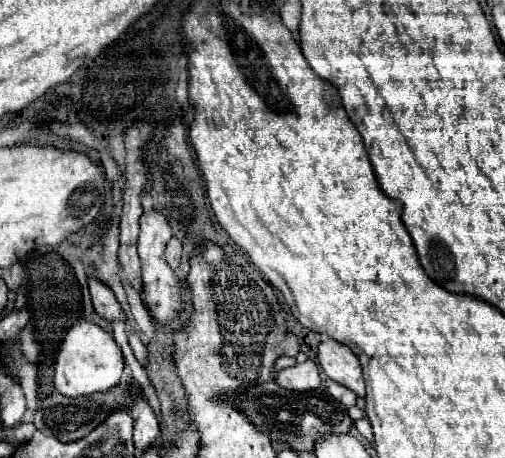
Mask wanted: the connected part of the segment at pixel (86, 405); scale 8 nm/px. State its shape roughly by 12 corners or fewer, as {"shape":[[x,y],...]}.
{"shape":[[141,388],[67,398],[53,392],[35,428],[61,442],[85,438],[117,406]]}

